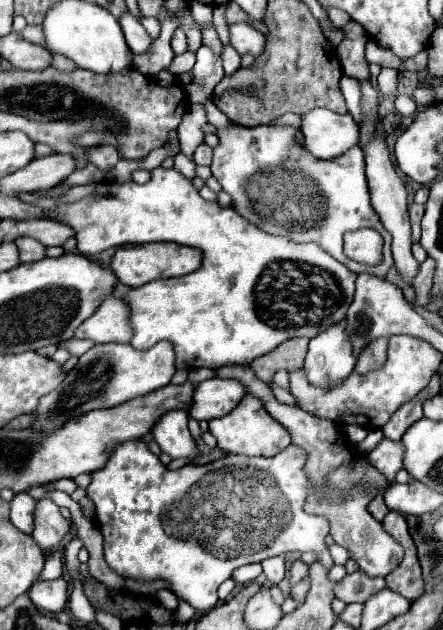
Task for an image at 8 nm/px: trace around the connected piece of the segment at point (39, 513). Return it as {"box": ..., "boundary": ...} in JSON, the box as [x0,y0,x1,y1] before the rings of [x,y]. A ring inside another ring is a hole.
{"box":[32,500,70,552],"boundary":[[[38,500],[34,512],[34,532],[32,538],[42,548],[42,552],[60,544],[60,540],[68,534],[70,522],[60,514],[60,508],[50,500]]]}

